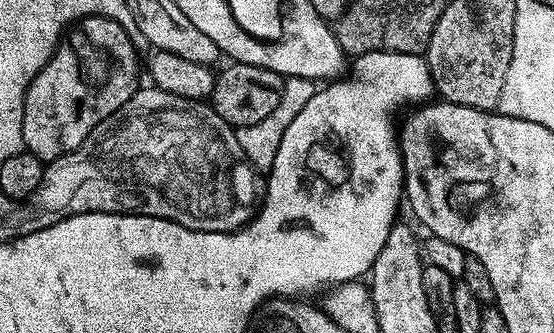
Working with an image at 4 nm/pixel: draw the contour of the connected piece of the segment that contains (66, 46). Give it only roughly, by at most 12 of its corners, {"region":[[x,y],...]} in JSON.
{"region":[[108,17],[67,30],[24,100],[24,149],[72,153],[138,88]]}

